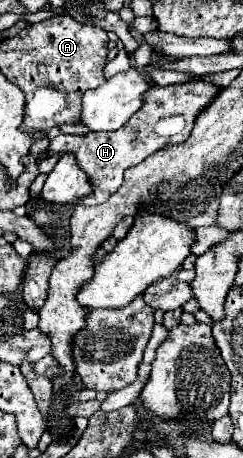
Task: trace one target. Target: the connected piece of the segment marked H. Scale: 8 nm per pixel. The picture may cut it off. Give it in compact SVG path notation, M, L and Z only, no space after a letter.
M173 84L173 86L155 86L151 90L147 90L143 94L143 106L115 132L89 132L89 134L59 134L57 138L51 140L47 152L43 154L43 158L47 154L63 154L63 152L75 152L77 156L77 163L79 167L87 172L87 176L91 178L91 184L93 184L93 192L91 196L83 196L79 198L75 204L102 204L105 202L113 192L117 192L117 188L123 184L123 172L139 162L143 162L147 156L167 148L167 146L173 146L173 144L181 144L187 140L187 136L191 136L191 130L193 130L193 122L197 118L197 114L213 102L213 98L217 96L217 88L211 86L211 84Z

